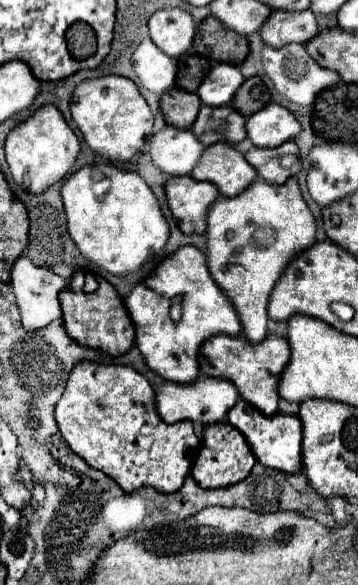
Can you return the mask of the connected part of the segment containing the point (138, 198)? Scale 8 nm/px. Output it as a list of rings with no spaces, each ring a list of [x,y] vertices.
[[[107,163],[85,165],[61,185],[61,197],[63,197],[63,205],[67,213],[69,235],[81,249],[83,257],[107,269],[113,275],[127,275],[127,273],[137,271],[149,259],[149,255],[159,253],[169,239],[169,225],[161,213],[159,201],[153,195],[151,187],[145,183],[145,179],[139,177],[139,173],[123,171]]]

